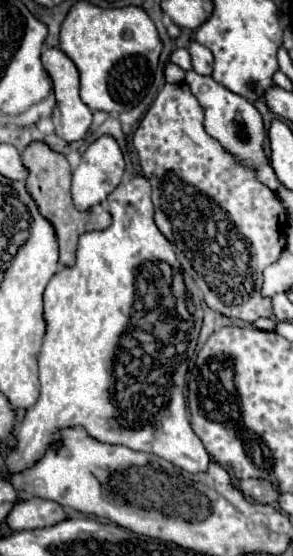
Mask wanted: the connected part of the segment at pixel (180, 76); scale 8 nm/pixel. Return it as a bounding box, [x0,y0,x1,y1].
[164,62,184,84]

